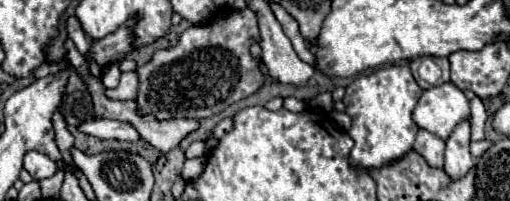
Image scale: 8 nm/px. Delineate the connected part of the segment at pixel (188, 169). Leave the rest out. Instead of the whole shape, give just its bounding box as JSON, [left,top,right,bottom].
[183,159,203,183]

